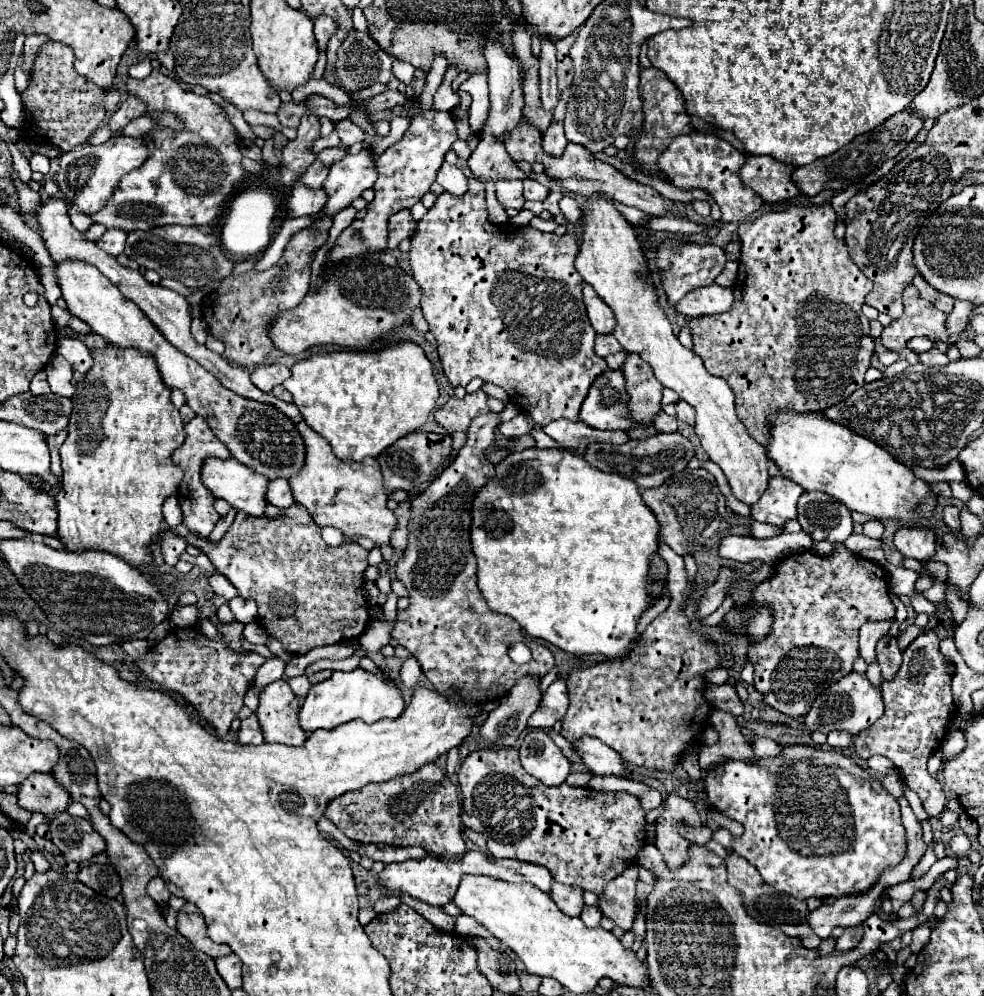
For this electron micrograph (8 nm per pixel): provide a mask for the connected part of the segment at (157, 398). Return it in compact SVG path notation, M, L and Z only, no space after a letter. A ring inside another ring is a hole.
M108 346L108 354L92 354L94 356L94 366L92 370L86 374L82 384L76 384L76 392L72 396L72 422L68 426L68 438L62 444L60 456L62 456L62 488L56 496L56 504L58 504L58 540L64 546L66 552L82 552L82 550L108 550L114 556L120 556L124 562L128 562L130 566L138 568L140 572L144 572L146 568L152 566L152 552L150 552L150 544L156 540L156 536L160 534L160 528L164 526L164 516L162 516L162 504L168 496L172 496L182 480L182 470L178 466L172 464L170 454L174 448L182 446L184 438L186 438L186 430L182 424L179 410L176 410L170 402L170 390L164 386L160 372L156 370L156 362L150 354L140 354L138 350L120 350L116 346Z

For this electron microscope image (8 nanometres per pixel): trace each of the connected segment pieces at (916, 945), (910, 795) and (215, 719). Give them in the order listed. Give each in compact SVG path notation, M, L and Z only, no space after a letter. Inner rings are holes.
M920 924L920 926L914 928L914 938L912 938L912 944L910 944L912 952L920 952L920 950L928 944L930 932L932 932L932 930L930 930L928 924Z
M906 785L904 787L904 796L908 800L913 812L921 823L929 818L928 814L923 808L919 796Z
M216 614L210 616L210 620L218 626L220 632L226 634L230 648L224 648L224 644L220 642L214 642L214 646L200 646L196 638L180 640L178 634L170 634L162 642L154 644L150 652L142 660L138 660L138 666L154 684L182 696L184 702L190 704L190 708L218 732L218 736L226 736L230 730L230 722L244 706L242 698L250 688L258 666L264 662L264 656L256 652L248 652L246 656L246 650L240 646L240 636L244 630L242 622L220 624Z

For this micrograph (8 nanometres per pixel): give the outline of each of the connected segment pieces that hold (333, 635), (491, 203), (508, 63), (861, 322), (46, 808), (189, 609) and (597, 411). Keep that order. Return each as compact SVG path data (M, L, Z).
M294 504L280 518L248 518L248 514L238 512L234 524L228 528L224 538L218 544L210 544L194 534L190 534L182 524L174 528L176 534L184 536L188 544L198 546L212 564L216 564L218 572L224 574L240 592L242 598L256 600L260 624L266 632L282 642L282 646L292 654L306 654L316 646L338 644L342 640L350 640L352 634L360 634L360 628L366 628L370 622L368 600L364 596L364 570L368 566L368 552L358 544L342 544L330 548L322 536L320 526L308 518L308 510L304 506Z
M486 182L486 208L488 208L488 220L494 224L506 224L510 218L506 214L506 210L498 204L496 196L494 196L494 184L496 182Z
M486 42L484 48L484 58L488 62L488 88L490 88L490 110L488 110L488 120L484 124L484 130L480 134L480 142L472 156L468 158L468 166L472 174L486 182L486 180L522 180L526 174L516 166L516 162L510 158L504 146L504 136L512 132L518 122L520 122L520 110L524 106L524 96L522 96L522 84L520 84L520 66L510 58L500 42Z
M830 204L796 206L796 208L790 208L790 210L784 210L784 212L762 212L756 218L740 222L738 234L740 234L742 252L740 252L738 278L734 282L734 306L732 306L732 310L728 310L726 314L712 314L712 316L700 316L700 318L688 318L684 314L678 314L678 318L676 318L678 326L684 324L684 318L690 320L692 340L694 340L692 350L704 360L704 366L710 374L720 376L730 384L730 388L734 390L734 396L736 396L736 412L738 412L740 420L744 422L748 434L756 442L760 442L762 446L768 446L768 442L770 442L772 418L778 412L800 412L800 414L802 412L822 412L824 408L834 406L836 402L842 402L844 398L848 398L848 394L852 394L854 390L864 386L864 374L870 368L870 358L874 354L874 340L870 336L870 322L862 314L860 306L864 304L866 294L872 290L872 282L852 262L846 242L838 240L834 236L834 228L836 228L836 212Z
M34 774L18 788L18 804L30 812L42 812L52 818L54 812L66 810L70 794L54 780L52 774Z
M182 606L176 612L172 612L172 624L178 628L192 628L198 624L198 610L196 606Z
M606 370L592 382L580 410L580 420L596 430L630 430L642 426L628 412L628 400L622 370Z

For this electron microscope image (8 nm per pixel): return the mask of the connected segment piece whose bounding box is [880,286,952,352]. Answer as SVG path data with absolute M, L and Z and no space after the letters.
M906 286L904 290L904 314L898 320L892 320L880 336L884 348L900 352L906 342L914 336L926 336L934 344L940 340L946 346L952 346L948 340L950 332L946 328L946 314L940 312L932 302L922 300L916 286Z

